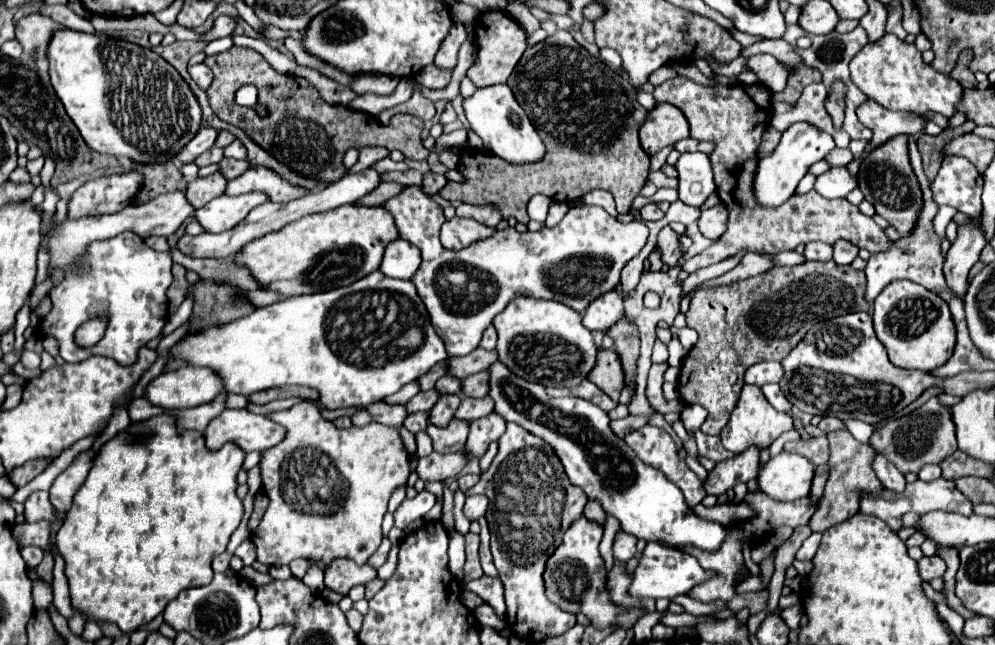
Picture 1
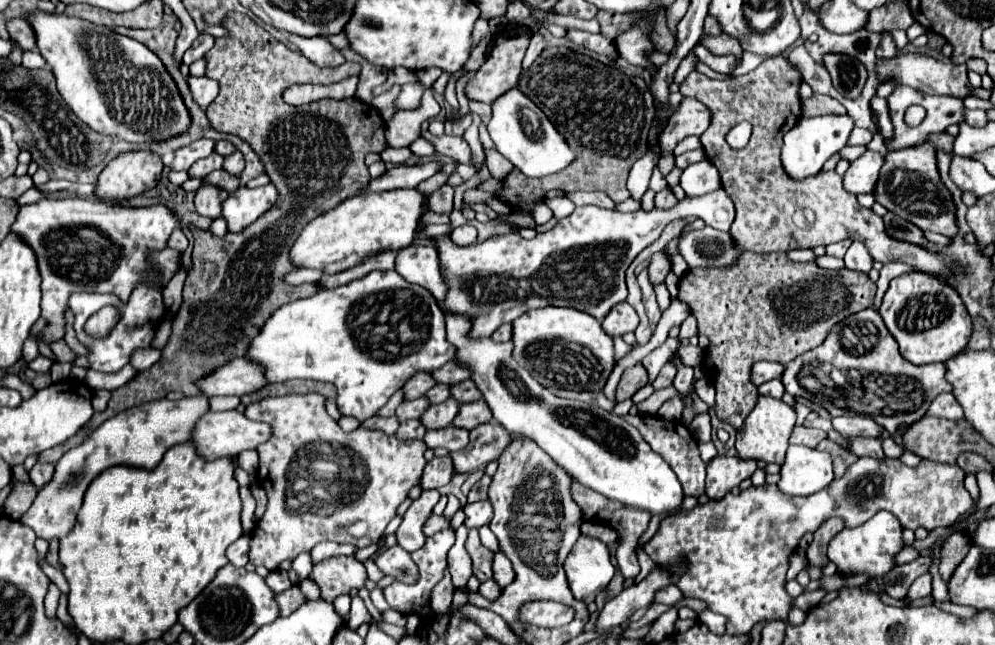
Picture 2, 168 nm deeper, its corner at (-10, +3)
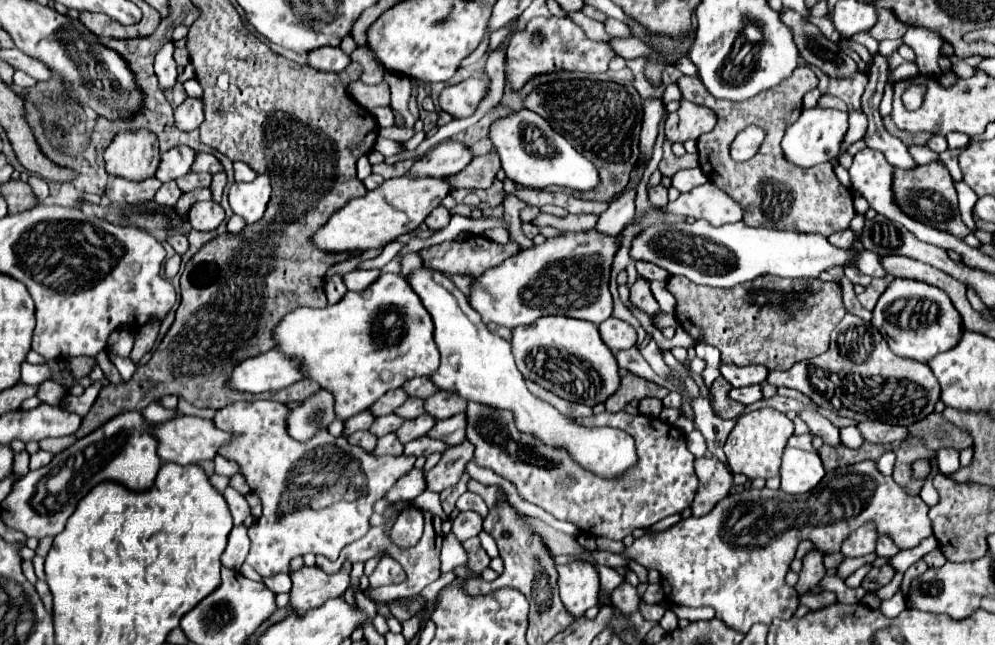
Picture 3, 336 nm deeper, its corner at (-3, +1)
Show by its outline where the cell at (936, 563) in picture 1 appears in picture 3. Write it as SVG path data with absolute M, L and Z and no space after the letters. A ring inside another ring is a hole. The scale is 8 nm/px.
M884 565L884 567L872 569L872 571L868 573L868 577L862 581L862 587L864 587L866 591L878 591L880 587L888 585L894 575L896 575L896 569L894 569L892 565Z

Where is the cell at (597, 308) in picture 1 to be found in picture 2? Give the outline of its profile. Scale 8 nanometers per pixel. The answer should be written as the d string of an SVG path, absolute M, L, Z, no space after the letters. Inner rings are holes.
M619 303L611 309L609 317L605 317L601 321L603 329L607 331L607 335L611 337L621 337L625 333L631 333L637 329L639 325L639 317L635 313L635 309L629 303Z

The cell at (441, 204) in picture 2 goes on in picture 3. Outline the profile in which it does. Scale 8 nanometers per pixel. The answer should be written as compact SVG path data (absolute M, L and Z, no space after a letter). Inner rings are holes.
M438 205L424 221L430 229L444 229L450 223L450 211L444 205Z

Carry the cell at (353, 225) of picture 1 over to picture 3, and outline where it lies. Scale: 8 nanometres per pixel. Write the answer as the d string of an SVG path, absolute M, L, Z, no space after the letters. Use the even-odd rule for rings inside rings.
M406 175L388 179L378 189L348 201L310 237L310 241L316 249L332 255L380 249L406 231L412 233L450 191L452 187L444 179L410 179Z

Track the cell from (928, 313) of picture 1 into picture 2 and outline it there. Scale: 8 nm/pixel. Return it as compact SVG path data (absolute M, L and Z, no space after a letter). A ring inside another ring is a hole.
M917 271L895 277L889 283L879 313L889 333L899 343L901 355L913 365L925 365L935 361L943 363L951 359L965 349L965 345L969 343L969 333L973 331L969 313L959 293L945 281Z

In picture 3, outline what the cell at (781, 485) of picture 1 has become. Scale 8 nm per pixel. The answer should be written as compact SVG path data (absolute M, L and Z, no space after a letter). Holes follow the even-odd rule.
M786 449L782 455L782 469L780 469L780 489L790 495L808 493L814 489L820 479L824 477L824 467L816 451L800 451L800 449Z

